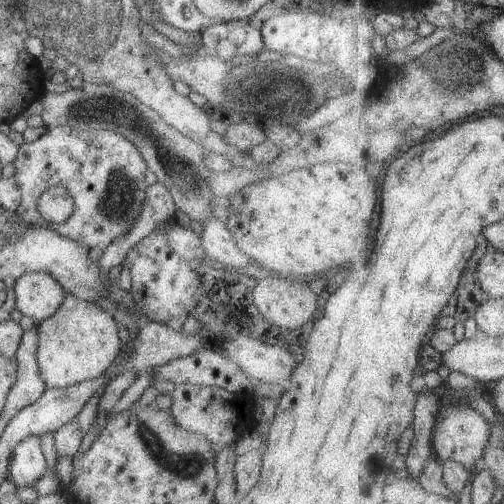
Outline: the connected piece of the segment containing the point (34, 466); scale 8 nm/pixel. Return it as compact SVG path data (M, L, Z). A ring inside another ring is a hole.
M28 435L13 448L9 463L9 478L17 487L34 486L46 470L46 458L42 453L40 436Z

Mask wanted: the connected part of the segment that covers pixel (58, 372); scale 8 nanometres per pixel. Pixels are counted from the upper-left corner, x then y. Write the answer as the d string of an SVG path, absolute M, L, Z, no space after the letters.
M72 293L65 296L60 308L50 317L38 324L39 344L37 361L42 380L48 388L64 388L70 385L95 379L113 364L114 359L122 351L122 342L118 337L117 320L96 301L79 299Z

